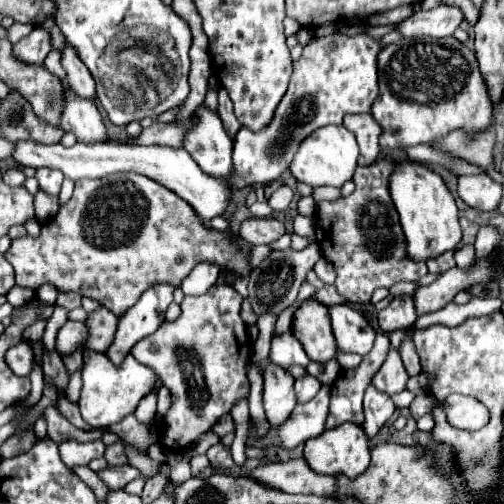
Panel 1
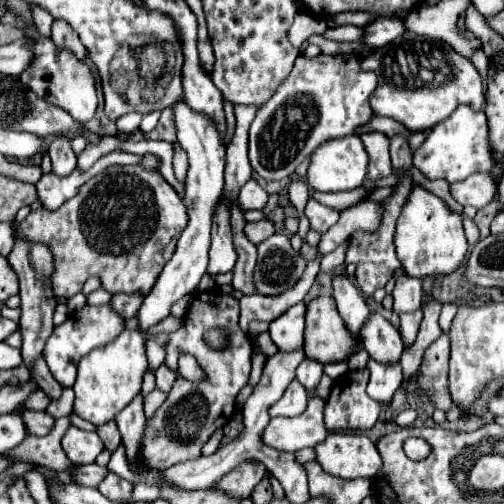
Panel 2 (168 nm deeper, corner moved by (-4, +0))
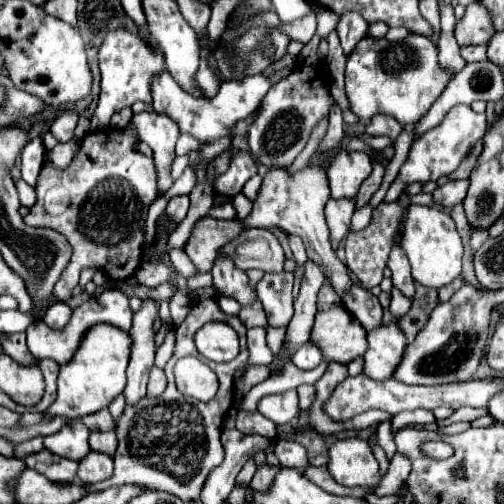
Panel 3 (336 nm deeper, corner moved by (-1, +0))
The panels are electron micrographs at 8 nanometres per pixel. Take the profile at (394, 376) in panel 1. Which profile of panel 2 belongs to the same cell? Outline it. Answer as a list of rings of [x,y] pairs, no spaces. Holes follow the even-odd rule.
[[[370,314],[362,328],[362,346],[368,350],[372,360],[380,364],[398,364],[404,352],[398,330],[380,314]]]

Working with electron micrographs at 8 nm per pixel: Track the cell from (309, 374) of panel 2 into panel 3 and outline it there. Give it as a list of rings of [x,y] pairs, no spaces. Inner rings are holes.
[[[307,342],[303,344],[303,348],[299,348],[295,354],[293,354],[293,364],[301,370],[311,370],[315,366],[319,366],[323,362],[323,354],[319,352],[319,348],[315,348],[315,344]]]

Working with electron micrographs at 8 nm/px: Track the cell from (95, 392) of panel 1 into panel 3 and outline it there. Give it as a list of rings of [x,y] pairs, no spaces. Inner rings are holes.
[[[95,324],[93,328],[89,328],[83,336],[83,344],[79,344],[79,350],[75,352],[75,356],[67,362],[61,364],[61,372],[59,372],[59,394],[57,400],[45,410],[45,416],[67,416],[71,420],[75,418],[83,418],[87,414],[93,414],[105,406],[111,404],[111,400],[123,392],[125,388],[125,370],[129,364],[129,354],[131,354],[131,338],[127,332],[111,326],[111,324]]]

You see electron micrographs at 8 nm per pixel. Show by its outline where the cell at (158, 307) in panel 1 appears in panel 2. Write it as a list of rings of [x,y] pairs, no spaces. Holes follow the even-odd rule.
[[[178,102],[174,106],[176,114],[176,140],[182,144],[182,148],[188,152],[188,174],[186,174],[186,196],[184,204],[188,206],[190,222],[184,228],[184,232],[178,238],[178,246],[170,262],[160,272],[154,288],[144,298],[144,304],[138,310],[138,330],[146,332],[148,328],[162,322],[166,316],[170,316],[170,308],[176,300],[190,294],[200,278],[206,274],[208,264],[208,250],[210,250],[210,224],[212,224],[212,210],[218,204],[218,198],[224,188],[224,162],[226,162],[226,150],[218,138],[218,132],[214,128],[214,122],[206,116],[194,112],[188,108],[186,102]]]

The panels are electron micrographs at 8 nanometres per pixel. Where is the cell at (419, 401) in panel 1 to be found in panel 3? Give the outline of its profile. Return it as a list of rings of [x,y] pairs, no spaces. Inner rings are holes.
[[[459,408],[449,418],[437,420],[437,426],[449,426],[449,424],[455,424],[455,422],[471,422],[471,420],[483,416],[483,414],[487,414],[487,408]]]

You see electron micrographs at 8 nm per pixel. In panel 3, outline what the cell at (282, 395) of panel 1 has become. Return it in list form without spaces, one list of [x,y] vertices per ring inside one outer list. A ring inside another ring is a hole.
[[[287,390],[287,392],[281,392],[281,394],[263,396],[263,400],[259,400],[259,404],[257,404],[257,410],[275,424],[287,424],[299,412],[297,392]]]

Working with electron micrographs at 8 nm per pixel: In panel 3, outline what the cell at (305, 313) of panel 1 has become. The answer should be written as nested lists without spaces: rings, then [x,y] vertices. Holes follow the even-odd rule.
[[[323,284],[323,288],[319,290],[317,316],[311,330],[311,342],[323,350],[325,360],[333,360],[341,364],[349,364],[351,360],[363,356],[363,352],[367,350],[367,332],[363,332],[359,320],[355,320],[351,312],[347,312],[345,304],[329,284]]]

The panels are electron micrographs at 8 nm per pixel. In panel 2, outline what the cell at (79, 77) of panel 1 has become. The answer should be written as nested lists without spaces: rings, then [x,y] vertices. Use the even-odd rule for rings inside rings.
[[[54,20],[52,24],[52,40],[54,44],[58,44],[58,48],[66,48],[70,52],[76,52],[78,60],[86,60],[86,48],[80,42],[78,34],[62,20]]]

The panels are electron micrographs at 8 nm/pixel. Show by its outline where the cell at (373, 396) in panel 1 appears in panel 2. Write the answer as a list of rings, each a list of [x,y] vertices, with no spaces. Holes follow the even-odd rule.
[[[374,360],[368,362],[370,368],[370,382],[368,382],[368,396],[378,400],[382,406],[390,404],[394,392],[398,390],[402,382],[402,368],[396,366],[384,366]]]

